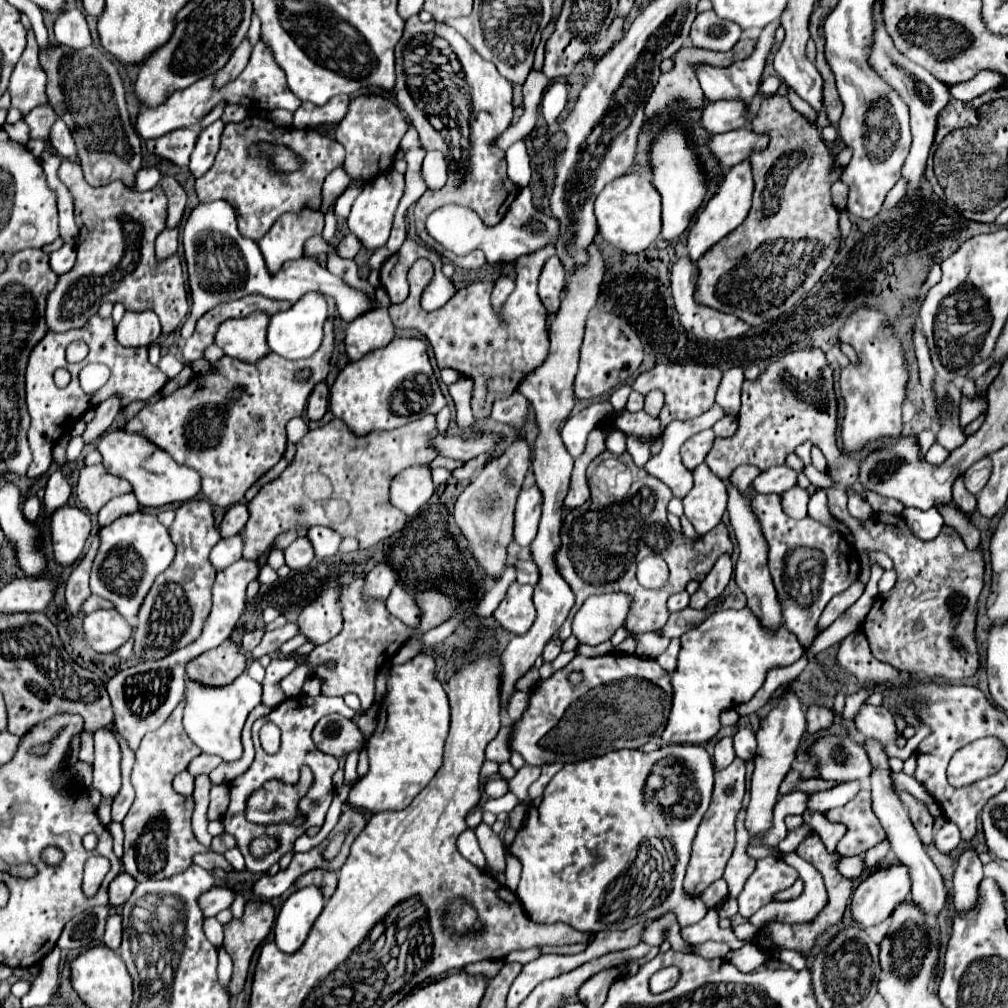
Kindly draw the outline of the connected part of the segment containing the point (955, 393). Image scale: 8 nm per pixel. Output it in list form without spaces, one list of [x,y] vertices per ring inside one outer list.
[[[935,376],[933,392],[935,392],[935,408],[939,418],[939,430],[935,438],[945,450],[951,452],[965,442],[965,436],[959,426],[961,390],[953,382],[943,382]]]

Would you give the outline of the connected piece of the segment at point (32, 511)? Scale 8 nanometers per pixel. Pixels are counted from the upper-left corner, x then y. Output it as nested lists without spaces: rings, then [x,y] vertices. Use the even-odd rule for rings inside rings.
[[[29,496],[25,502],[23,502],[23,514],[27,520],[35,522],[41,514],[41,500],[37,496]]]

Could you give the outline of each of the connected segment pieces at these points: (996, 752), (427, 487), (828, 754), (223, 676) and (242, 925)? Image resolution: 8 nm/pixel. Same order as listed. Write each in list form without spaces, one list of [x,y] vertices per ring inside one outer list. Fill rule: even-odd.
[[[983,738],[963,746],[953,754],[953,762],[947,768],[947,780],[955,788],[969,786],[971,782],[983,780],[997,774],[1007,758],[1007,746],[997,738]]]
[[[413,466],[399,472],[391,482],[391,504],[413,516],[435,492],[427,466]]]
[[[827,736],[815,742],[809,752],[819,762],[819,772],[825,780],[865,780],[871,778],[871,760],[861,744],[849,736]]]
[[[225,640],[215,650],[203,652],[199,658],[187,664],[187,678],[203,682],[205,686],[227,686],[239,674],[243,674],[247,658],[241,654],[239,646]]]
[[[249,900],[245,904],[243,916],[233,918],[223,926],[225,928],[223,948],[233,958],[233,976],[227,986],[231,994],[239,994],[243,990],[251,956],[255,948],[267,938],[273,922],[275,922],[275,910],[269,902]]]

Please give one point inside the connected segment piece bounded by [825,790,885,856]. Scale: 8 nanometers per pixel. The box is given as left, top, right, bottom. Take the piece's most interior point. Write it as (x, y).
(863, 829)

